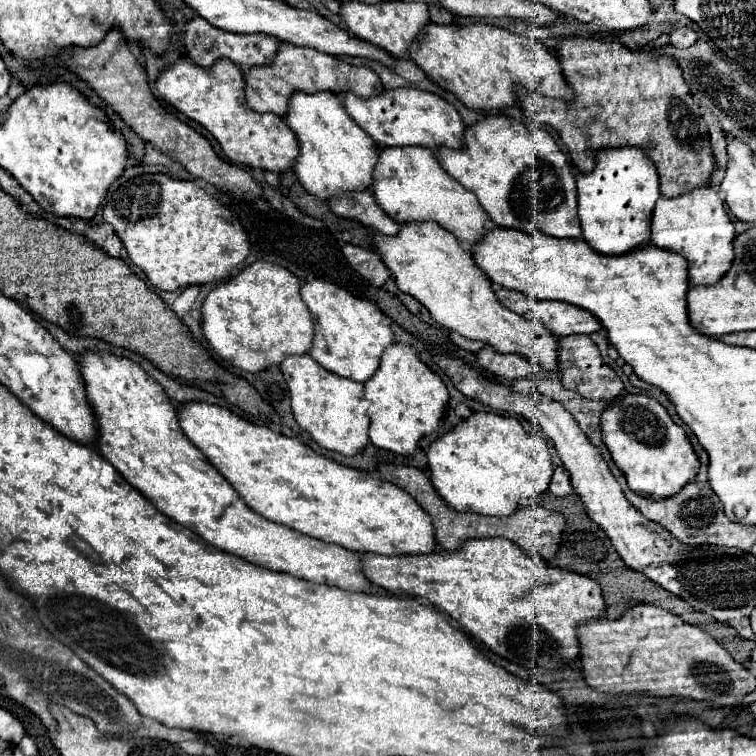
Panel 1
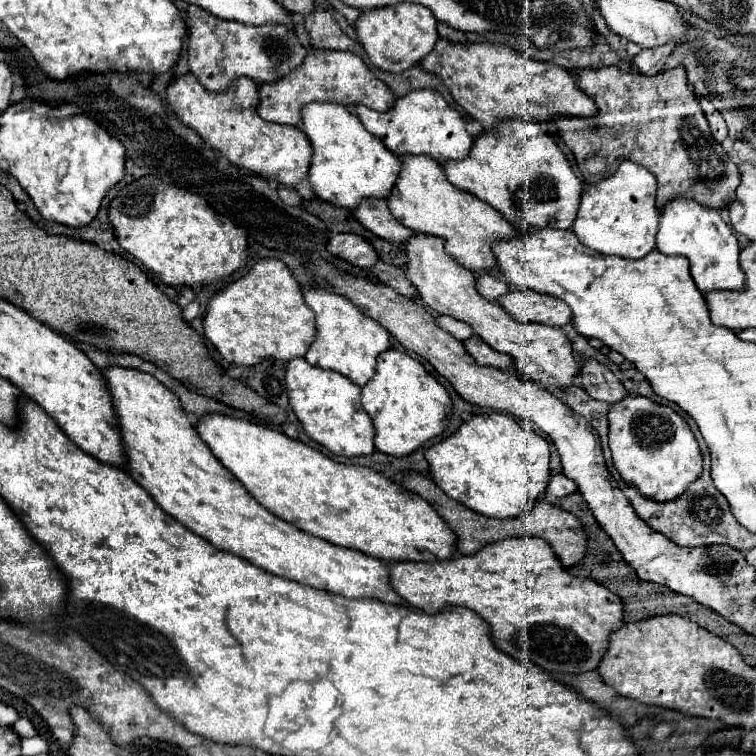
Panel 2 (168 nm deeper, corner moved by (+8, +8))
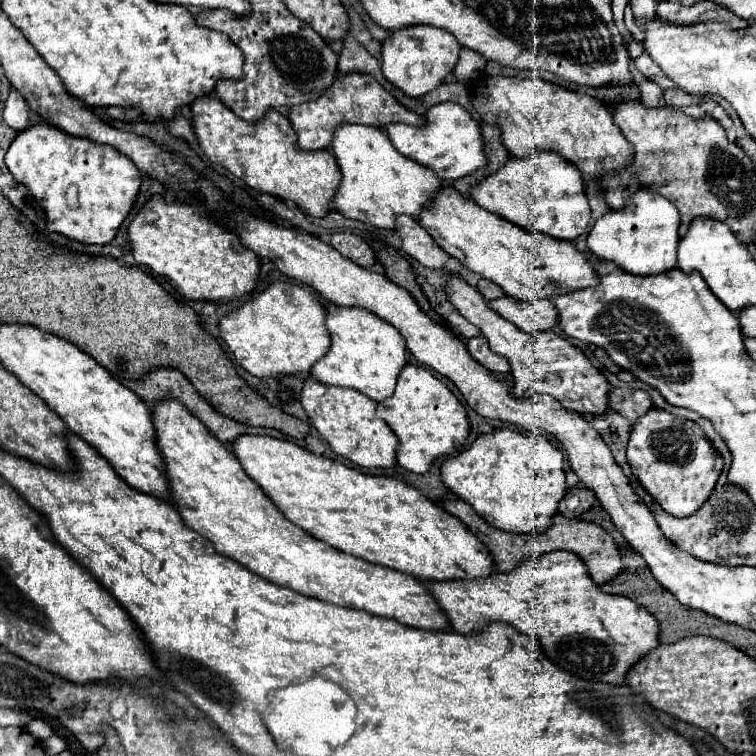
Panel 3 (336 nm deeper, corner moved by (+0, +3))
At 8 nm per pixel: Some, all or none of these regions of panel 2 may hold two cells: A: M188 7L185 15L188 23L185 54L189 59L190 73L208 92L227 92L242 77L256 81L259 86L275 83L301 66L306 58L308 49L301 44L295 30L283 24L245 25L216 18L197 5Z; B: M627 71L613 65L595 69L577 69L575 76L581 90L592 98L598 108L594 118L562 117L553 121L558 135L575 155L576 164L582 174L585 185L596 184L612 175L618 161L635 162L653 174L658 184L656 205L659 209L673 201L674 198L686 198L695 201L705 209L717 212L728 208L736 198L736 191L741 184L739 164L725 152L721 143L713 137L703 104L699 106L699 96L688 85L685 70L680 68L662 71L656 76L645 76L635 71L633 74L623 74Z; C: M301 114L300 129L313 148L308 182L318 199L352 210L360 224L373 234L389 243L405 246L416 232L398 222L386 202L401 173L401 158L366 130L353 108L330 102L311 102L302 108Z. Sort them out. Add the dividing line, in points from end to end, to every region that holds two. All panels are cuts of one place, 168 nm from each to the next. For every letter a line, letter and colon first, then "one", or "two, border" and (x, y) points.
A: one
B: one
C: two, border (385, 199), (379, 197), (365, 198), (352, 210)

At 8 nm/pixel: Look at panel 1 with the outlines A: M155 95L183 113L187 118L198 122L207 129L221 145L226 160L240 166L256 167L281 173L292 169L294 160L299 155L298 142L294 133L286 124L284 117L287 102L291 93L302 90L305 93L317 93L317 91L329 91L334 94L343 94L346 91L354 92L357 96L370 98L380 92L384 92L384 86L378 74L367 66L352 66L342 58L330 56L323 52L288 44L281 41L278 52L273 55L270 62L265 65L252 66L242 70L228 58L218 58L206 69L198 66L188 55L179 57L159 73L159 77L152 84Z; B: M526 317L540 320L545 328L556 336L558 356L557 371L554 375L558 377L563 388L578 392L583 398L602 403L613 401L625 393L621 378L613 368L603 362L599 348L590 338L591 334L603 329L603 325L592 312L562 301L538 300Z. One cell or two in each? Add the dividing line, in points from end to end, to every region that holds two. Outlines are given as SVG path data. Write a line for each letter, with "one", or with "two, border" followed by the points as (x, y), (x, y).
A: two, border (245, 70), (242, 73), (242, 78), (246, 105), (257, 111), (272, 112), (283, 117)
B: two, border (589, 335), (570, 334), (556, 337)

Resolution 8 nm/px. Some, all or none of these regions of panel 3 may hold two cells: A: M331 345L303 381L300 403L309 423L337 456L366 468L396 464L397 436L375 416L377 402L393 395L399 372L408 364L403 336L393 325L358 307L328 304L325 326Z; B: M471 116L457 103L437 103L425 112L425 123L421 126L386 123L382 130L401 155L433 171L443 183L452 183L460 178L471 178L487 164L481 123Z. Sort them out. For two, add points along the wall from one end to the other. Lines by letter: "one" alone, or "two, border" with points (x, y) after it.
A: two, border (310, 375), (312, 374), (327, 384), (356, 389), (376, 402)
B: one

